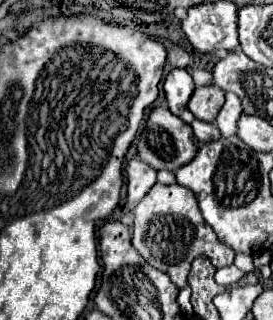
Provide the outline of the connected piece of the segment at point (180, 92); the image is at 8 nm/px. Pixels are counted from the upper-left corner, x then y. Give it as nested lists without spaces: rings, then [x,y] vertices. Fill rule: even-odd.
[[[171,70],[165,78],[163,84],[165,90],[165,98],[169,104],[169,110],[179,116],[181,120],[185,120],[187,124],[193,122],[193,114],[187,108],[187,102],[195,90],[195,82],[191,78],[191,74],[187,70]]]

